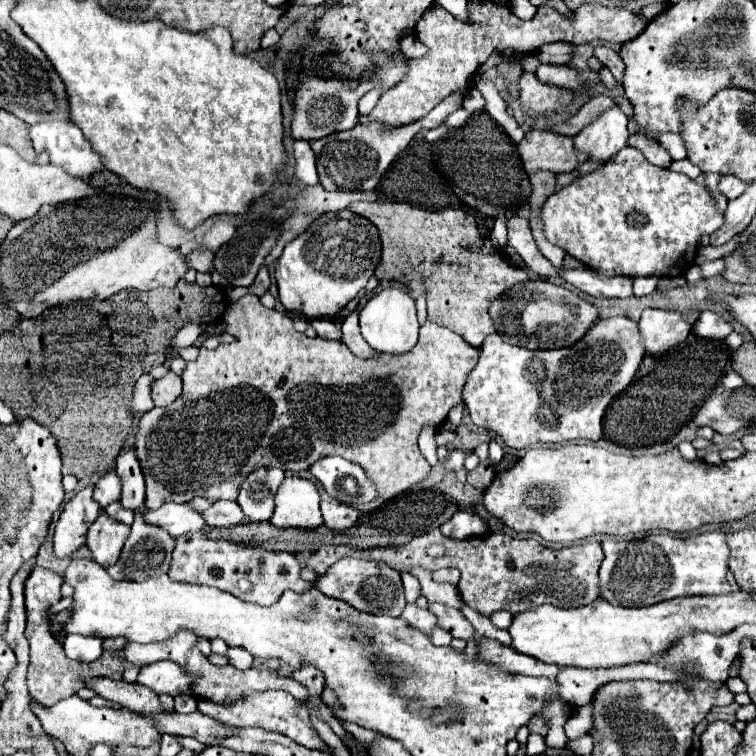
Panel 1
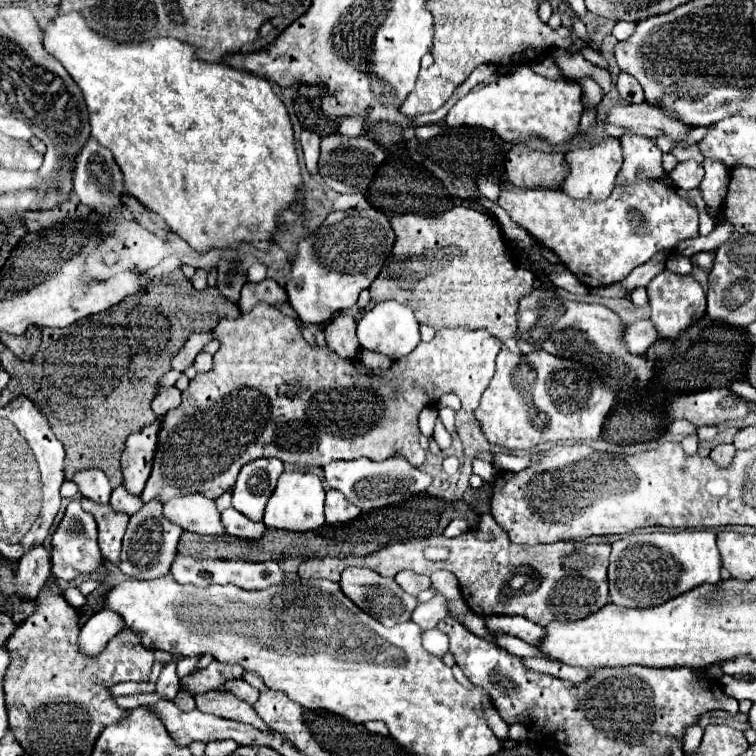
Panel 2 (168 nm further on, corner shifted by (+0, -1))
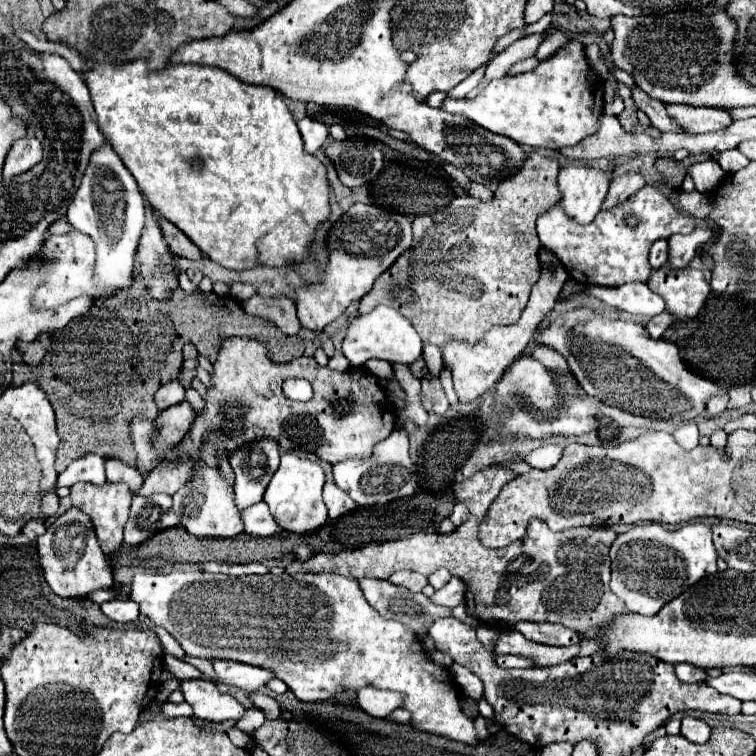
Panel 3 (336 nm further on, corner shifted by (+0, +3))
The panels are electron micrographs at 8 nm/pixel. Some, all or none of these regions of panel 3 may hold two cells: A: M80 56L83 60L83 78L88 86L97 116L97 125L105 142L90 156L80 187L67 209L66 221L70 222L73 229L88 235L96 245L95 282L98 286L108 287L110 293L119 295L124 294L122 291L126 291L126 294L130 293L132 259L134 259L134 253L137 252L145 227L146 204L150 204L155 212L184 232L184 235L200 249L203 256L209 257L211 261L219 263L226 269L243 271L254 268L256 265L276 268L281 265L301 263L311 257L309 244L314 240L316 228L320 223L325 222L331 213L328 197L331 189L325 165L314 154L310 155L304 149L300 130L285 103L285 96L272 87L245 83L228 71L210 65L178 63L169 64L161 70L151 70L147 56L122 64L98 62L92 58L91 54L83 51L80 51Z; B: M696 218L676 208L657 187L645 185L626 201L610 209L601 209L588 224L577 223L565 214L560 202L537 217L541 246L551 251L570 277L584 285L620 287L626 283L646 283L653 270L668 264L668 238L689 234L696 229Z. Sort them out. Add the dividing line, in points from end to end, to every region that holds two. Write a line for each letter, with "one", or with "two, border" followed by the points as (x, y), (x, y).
A: two, border (105, 142), (111, 146), (133, 177), (139, 193), (146, 203)
B: two, border (666, 239), (659, 238), (649, 248), (648, 262), (653, 269)

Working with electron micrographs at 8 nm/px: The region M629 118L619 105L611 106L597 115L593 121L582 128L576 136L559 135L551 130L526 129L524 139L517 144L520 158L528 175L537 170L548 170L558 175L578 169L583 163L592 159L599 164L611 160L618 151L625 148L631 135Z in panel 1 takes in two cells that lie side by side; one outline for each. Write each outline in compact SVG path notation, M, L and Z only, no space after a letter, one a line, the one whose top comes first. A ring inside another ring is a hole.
M619 105L611 106L574 136L574 144L599 164L611 160L625 148L631 135L629 118Z
M526 129L517 150L528 175L537 170L548 170L556 175L569 173L591 159L587 153L577 149L573 136L559 135L545 129Z

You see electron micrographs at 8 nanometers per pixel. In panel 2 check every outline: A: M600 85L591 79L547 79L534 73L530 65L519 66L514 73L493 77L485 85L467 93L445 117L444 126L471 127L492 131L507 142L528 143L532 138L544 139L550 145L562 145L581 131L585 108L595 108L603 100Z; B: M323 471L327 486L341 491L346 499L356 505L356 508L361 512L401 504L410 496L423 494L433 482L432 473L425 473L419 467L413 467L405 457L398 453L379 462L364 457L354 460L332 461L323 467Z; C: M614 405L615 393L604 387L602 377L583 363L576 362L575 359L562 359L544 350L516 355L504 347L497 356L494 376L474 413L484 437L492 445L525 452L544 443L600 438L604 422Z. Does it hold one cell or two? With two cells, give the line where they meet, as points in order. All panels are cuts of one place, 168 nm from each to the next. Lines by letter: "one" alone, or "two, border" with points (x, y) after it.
A: two, border (577, 80), (581, 88), (581, 101), (585, 107)
B: one
C: one

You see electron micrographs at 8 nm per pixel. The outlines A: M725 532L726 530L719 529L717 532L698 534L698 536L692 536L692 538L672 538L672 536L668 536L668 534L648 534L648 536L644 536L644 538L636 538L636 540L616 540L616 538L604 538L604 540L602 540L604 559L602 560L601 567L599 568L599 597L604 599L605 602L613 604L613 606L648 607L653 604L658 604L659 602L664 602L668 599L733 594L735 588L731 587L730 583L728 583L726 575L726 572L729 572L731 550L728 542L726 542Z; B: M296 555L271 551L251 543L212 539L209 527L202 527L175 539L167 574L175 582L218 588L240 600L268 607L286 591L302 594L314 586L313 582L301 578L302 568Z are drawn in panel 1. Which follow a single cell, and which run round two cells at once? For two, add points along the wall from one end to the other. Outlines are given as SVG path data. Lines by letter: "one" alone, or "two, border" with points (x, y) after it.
A: one
B: one

